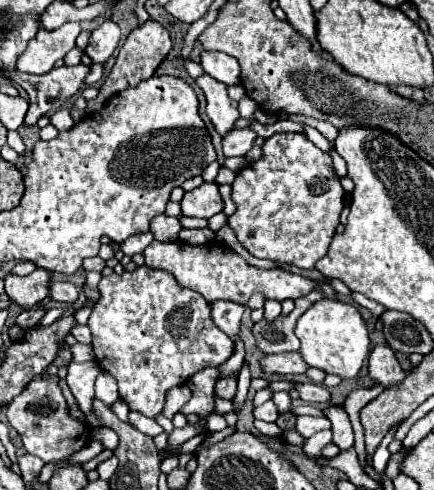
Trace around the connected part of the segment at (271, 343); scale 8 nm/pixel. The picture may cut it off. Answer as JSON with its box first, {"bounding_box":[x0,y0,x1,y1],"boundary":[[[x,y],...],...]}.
{"bounding_box":[253,288,325,353],"boundary":[[[319,288],[311,291],[309,295],[295,301],[295,309],[289,315],[279,315],[275,321],[261,319],[253,325],[253,335],[257,339],[257,347],[267,353],[285,353],[285,351],[299,351],[299,339],[295,337],[293,329],[301,313],[311,305],[325,297]]]}

